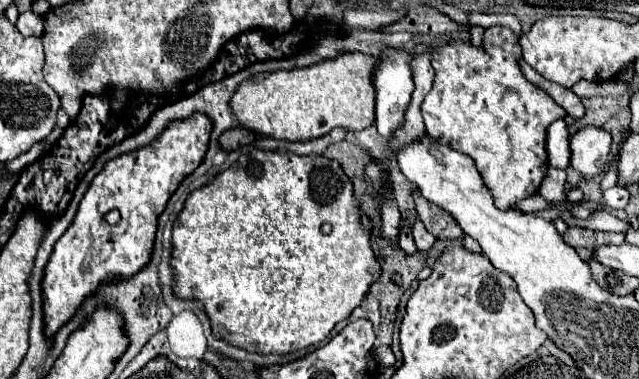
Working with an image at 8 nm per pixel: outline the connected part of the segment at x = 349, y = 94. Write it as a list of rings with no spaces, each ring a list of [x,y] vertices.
[[[339,52],[335,58],[307,68],[263,72],[243,80],[231,96],[231,110],[239,126],[279,140],[319,138],[333,128],[365,130],[375,122],[375,90],[371,84],[377,58],[353,52]]]

